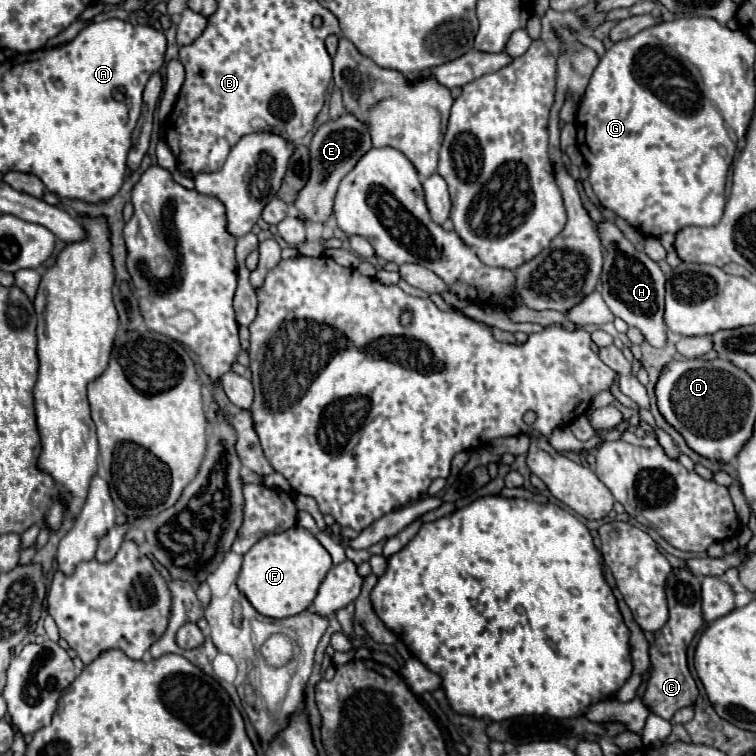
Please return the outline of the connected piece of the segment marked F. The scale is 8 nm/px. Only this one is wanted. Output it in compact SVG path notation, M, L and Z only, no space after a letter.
M295 526L287 532L265 536L243 556L237 586L259 614L269 618L289 618L311 606L315 592L331 566L331 556L317 538L309 530Z

